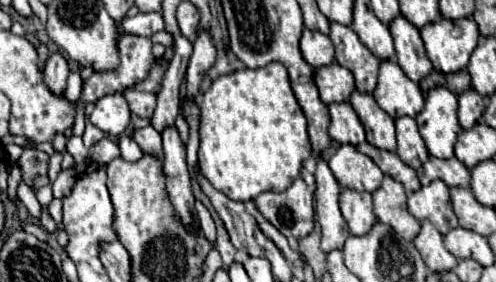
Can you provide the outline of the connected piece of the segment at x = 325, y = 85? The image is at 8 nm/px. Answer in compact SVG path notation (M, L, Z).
M332 63L328 67L316 69L316 87L320 91L322 103L344 103L354 91L354 77L348 69Z

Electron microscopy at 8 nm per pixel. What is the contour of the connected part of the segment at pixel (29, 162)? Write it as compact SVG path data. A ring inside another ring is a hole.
M24 149L18 163L20 163L20 171L22 171L22 181L28 183L30 189L36 191L36 187L32 183L36 175L46 175L48 173L48 161L50 161L48 153L44 153L40 149Z

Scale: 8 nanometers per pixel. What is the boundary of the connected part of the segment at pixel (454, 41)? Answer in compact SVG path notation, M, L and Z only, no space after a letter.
M440 19L420 31L426 55L440 73L458 73L468 67L470 55L478 45L478 27L472 19Z

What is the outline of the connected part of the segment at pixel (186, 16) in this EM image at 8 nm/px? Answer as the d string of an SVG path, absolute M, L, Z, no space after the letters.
M182 1L178 11L176 11L176 17L178 17L180 31L190 41L194 41L196 39L196 29L198 29L198 23L200 23L200 11L198 11L198 7L194 3L190 3L190 1Z

